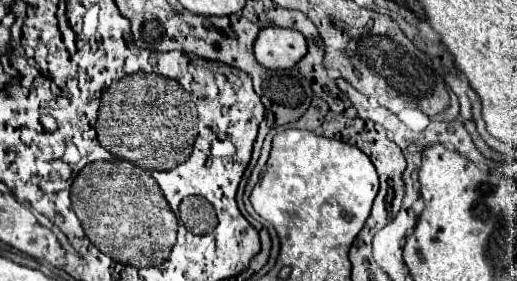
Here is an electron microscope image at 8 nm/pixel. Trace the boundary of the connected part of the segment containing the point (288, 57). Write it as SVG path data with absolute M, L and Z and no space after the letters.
M262 28L254 42L258 64L270 70L288 70L306 54L306 40L296 30Z

